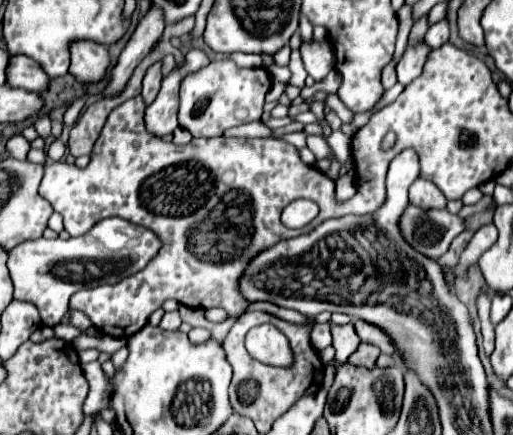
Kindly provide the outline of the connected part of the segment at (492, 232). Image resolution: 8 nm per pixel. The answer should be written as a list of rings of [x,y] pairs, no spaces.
[[[493,223],[491,225],[483,225],[481,229],[477,229],[477,233],[471,239],[471,243],[461,253],[461,263],[467,265],[467,267],[473,265],[473,259],[479,259],[495,241],[497,241],[495,225]]]

